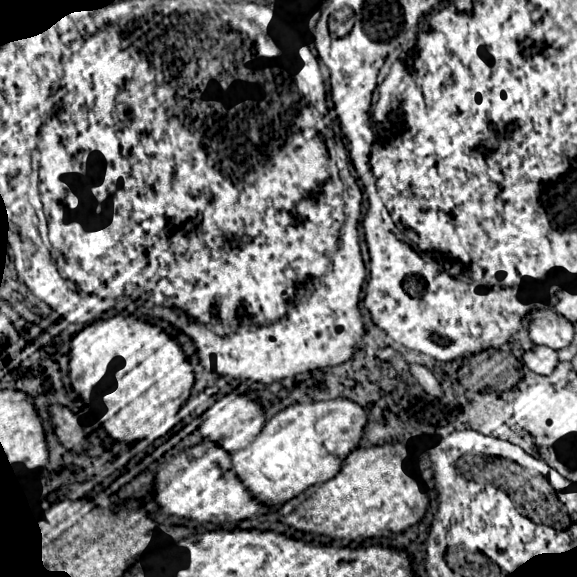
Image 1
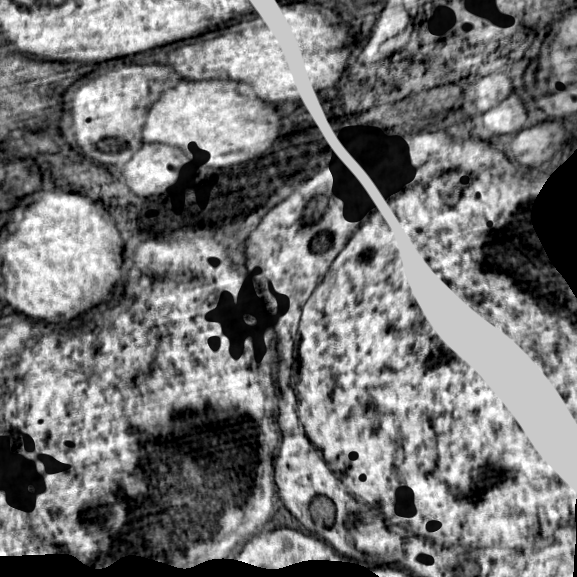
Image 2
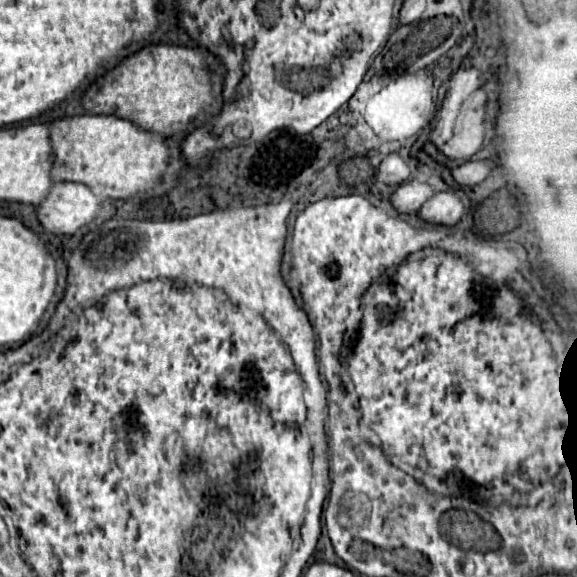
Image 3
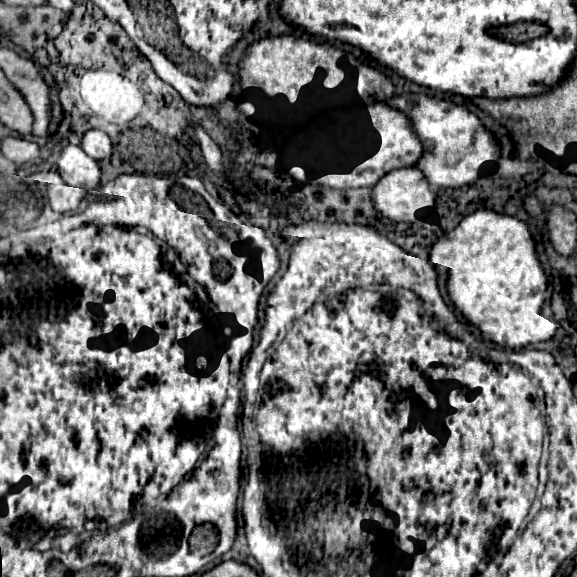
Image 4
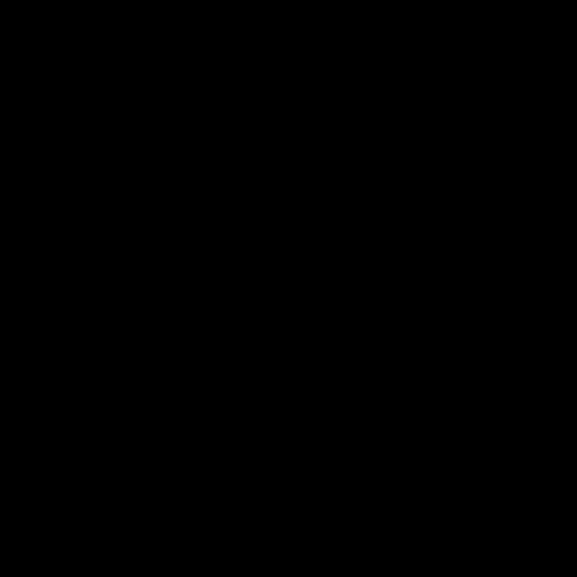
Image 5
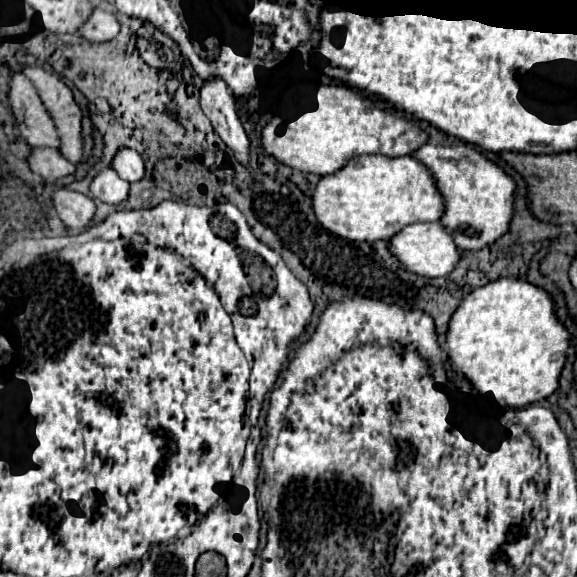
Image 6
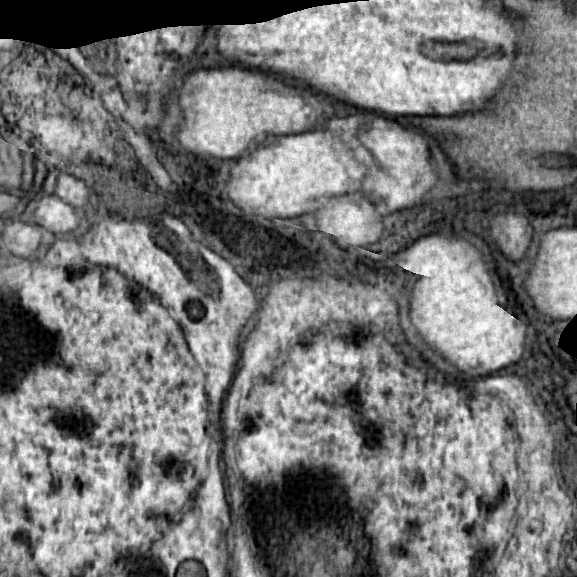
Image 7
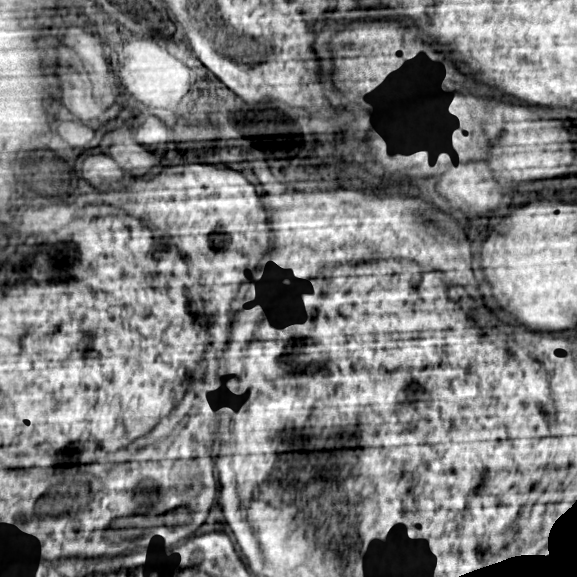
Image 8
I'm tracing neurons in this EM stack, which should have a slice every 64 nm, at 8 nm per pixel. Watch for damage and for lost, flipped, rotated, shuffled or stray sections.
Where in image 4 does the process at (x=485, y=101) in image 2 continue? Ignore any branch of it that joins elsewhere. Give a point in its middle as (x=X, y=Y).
(x=96, y=143)

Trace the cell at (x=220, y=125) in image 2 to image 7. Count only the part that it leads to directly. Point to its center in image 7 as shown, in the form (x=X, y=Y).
(x=289, y=175)

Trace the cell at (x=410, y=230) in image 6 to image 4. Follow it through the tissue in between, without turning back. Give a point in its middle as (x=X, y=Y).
(x=405, y=196)

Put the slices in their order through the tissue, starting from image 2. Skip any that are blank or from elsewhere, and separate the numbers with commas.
2, 6, 7, 4, 1, 8, 3

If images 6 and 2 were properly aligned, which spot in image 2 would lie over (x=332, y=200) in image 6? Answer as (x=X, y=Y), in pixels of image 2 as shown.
(x=246, y=127)

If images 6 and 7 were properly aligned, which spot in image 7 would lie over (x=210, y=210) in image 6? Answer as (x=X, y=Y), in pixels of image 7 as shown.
(x=147, y=220)

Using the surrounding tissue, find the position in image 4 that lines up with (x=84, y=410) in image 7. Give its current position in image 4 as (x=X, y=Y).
(x=107, y=365)

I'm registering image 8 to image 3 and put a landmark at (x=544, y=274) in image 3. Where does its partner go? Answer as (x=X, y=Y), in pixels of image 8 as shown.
(x=5, y=236)

